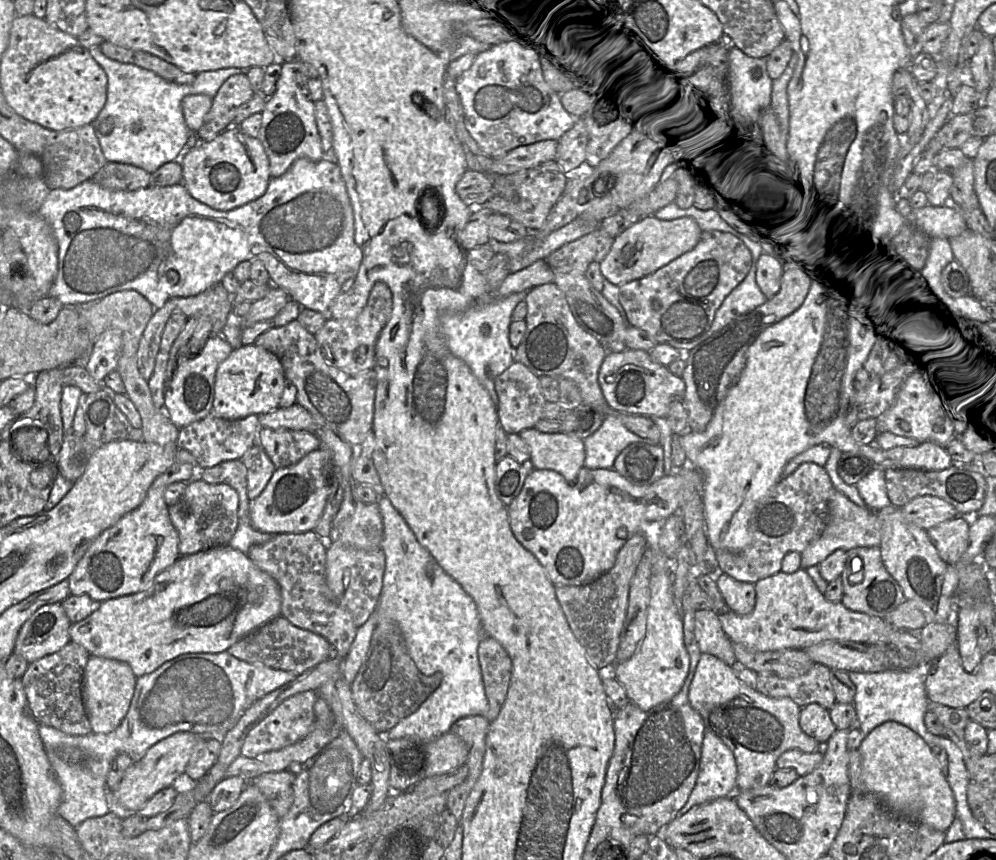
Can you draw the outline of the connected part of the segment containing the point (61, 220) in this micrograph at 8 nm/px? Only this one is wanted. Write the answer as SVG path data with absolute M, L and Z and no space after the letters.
M308 158L297 159L283 175L271 178L263 196L229 211L216 210L200 202L189 193L182 183L124 191L107 189L94 180L88 180L69 190L50 190L37 213L50 225L58 245L57 275L47 296L58 299L62 305L86 303L119 291L135 290L143 295L157 310L163 307L167 300L172 297L195 296L222 282L224 276L232 272L242 261L259 260L265 265L271 278L271 284L286 290L291 299L295 300L301 308L328 314L331 304L341 293L343 283L349 278L356 277L363 259L362 248L355 241L353 207L340 167L337 163L324 159L319 161L312 161Z

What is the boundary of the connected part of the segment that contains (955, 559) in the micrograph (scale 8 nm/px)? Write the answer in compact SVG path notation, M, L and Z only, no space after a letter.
M958 515L926 531L940 558L948 564L958 564L968 547L969 521Z

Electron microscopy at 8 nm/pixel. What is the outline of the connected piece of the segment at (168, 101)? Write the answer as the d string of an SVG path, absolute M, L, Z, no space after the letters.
M99 46L88 49L108 79L107 100L91 123L103 142L109 162L131 164L150 174L168 162L180 160L187 140L193 133L187 126L182 100L187 95L205 94L214 99L223 83L232 75L246 73L239 68L225 68L196 74L191 85L175 84L133 64L107 58Z

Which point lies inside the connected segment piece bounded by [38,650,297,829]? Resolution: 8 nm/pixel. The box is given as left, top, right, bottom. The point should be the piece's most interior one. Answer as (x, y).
(206, 694)

